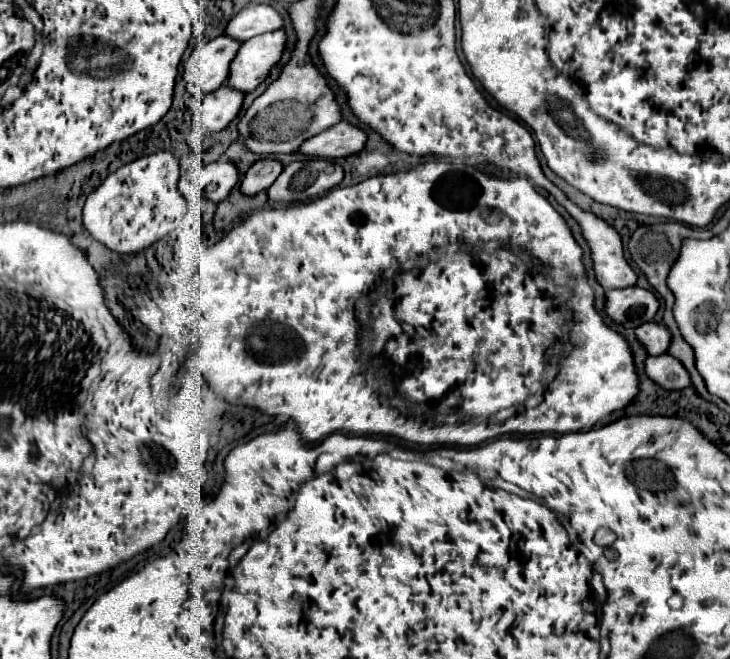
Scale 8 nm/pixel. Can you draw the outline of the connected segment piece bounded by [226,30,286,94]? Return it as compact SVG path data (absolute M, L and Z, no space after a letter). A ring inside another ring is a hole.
M276 30L254 36L252 40L240 44L242 48L240 52L236 52L236 60L232 60L226 86L244 94L252 92L268 76L270 68L280 60L284 42L284 32Z

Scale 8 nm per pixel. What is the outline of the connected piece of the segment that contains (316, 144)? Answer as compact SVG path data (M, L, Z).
M340 122L320 132L318 136L308 138L304 144L300 144L298 152L318 158L340 158L360 152L364 144L366 144L366 134L360 128L348 122Z

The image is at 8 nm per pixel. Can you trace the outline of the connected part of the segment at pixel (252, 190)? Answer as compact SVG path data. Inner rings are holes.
M270 158L258 160L248 168L244 180L240 182L240 192L246 196L258 194L266 190L280 176L280 172L282 172L282 164L278 160L270 160Z

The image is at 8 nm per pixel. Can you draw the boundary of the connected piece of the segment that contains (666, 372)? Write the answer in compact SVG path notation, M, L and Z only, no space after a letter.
M670 354L648 356L644 360L644 372L650 380L654 380L666 390L682 390L692 384L686 368L680 364L680 360L672 358Z

